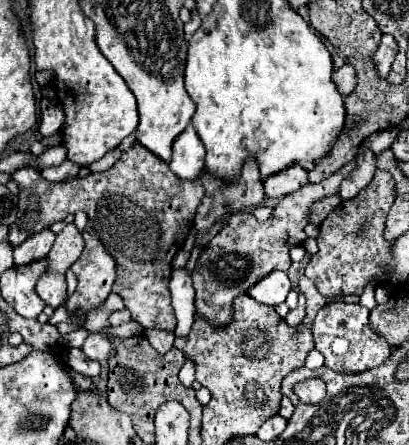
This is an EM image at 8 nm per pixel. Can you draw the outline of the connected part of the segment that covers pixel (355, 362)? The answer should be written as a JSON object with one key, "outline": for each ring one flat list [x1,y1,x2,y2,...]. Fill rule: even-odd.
{"outline":[[331,302,323,306,313,320,313,338,315,348,325,356,325,366,341,374,359,374,381,366,389,356,391,348,383,336,379,336,369,326,369,310,361,304],[343,352,343,354,341,354]]}

